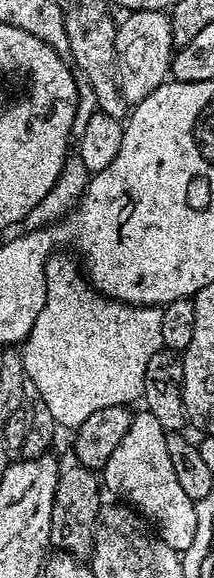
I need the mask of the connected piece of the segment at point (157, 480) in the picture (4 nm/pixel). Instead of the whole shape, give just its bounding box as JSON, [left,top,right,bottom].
[100,413,196,552]

